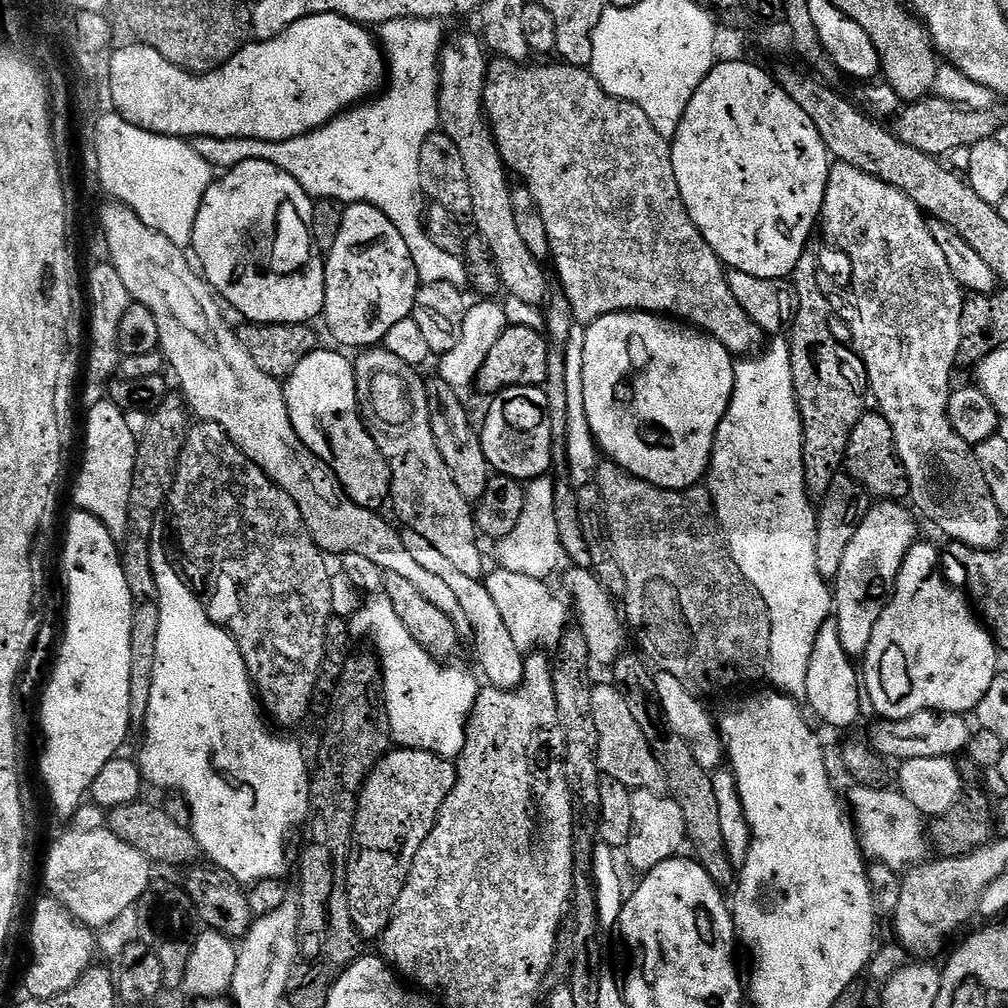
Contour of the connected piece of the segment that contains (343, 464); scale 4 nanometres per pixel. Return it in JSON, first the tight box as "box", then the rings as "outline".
{"box":[283,352,392,510],"outline":[[[311,352],[286,378],[283,385],[286,406],[294,430],[318,458],[332,467],[347,494],[358,506],[373,510],[383,509],[392,490],[392,475],[386,458],[373,444],[372,436],[360,416],[356,403],[356,369],[345,353]]]}

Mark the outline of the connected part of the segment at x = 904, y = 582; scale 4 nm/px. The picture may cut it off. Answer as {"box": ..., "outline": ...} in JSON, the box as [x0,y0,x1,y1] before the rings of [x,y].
{"box":[862,542,998,720],"outline":[[[917,542],[904,555],[890,599],[885,603],[884,613],[874,626],[870,646],[862,657],[862,688],[865,693],[868,691],[868,700],[877,717],[885,720],[905,720],[919,712],[972,714],[982,698],[986,698],[986,690],[996,681],[997,653],[998,645],[991,631],[974,615],[969,601],[942,575],[941,553],[936,553],[932,544]]]}

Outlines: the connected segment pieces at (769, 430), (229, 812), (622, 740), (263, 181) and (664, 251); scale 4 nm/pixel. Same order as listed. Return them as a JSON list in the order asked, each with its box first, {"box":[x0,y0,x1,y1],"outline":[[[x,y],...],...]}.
[{"box":[706,338,834,700],"outline":[[[776,338],[768,348],[765,356],[752,354],[741,359],[734,370],[734,394],[726,414],[716,431],[716,441],[712,447],[712,462],[706,473],[706,487],[712,494],[712,505],[716,507],[716,517],[720,523],[721,533],[728,546],[728,553],[738,566],[738,570],[752,583],[756,593],[766,602],[767,614],[771,622],[771,644],[768,651],[766,676],[769,676],[775,689],[800,700],[806,695],[806,678],[809,666],[814,662],[814,648],[816,640],[826,618],[831,617],[834,608],[834,596],[826,585],[825,577],[816,569],[816,513],[817,509],[811,504],[808,484],[804,481],[804,427],[800,421],[800,411],[796,405],[796,391],[792,381],[792,345],[787,339]]]},{"box":[138,542,312,886],"outline":[[[158,542],[152,544],[152,564],[153,572],[156,575],[157,588],[160,591],[160,621],[158,622],[157,660],[154,662],[149,712],[146,714],[142,731],[144,745],[140,748],[140,756],[138,755],[140,773],[143,774],[145,781],[151,787],[153,784],[156,788],[164,788],[163,790],[171,790],[183,794],[192,811],[190,831],[195,836],[201,853],[215,867],[226,870],[234,879],[239,880],[245,886],[253,886],[264,879],[281,878],[285,875],[284,871],[288,868],[288,856],[284,853],[284,847],[288,844],[288,835],[291,834],[292,827],[296,823],[299,825],[308,815],[308,803],[312,793],[309,757],[308,760],[304,757],[304,752],[300,749],[298,741],[283,740],[282,737],[275,736],[268,729],[269,721],[262,711],[262,705],[253,689],[252,680],[248,677],[246,662],[242,658],[234,638],[227,628],[220,627],[220,625],[210,619],[205,601],[203,599],[200,601],[184,585],[183,578],[172,569],[172,564],[168,561],[168,556],[164,553],[163,546],[158,544]]]},{"box":[590,682,668,795],"outline":[[[610,682],[594,686],[590,691],[590,696],[592,718],[594,718],[599,736],[596,760],[601,773],[614,778],[618,784],[625,786],[628,790],[646,789],[663,795],[668,789],[665,775],[662,774],[661,767],[658,766],[657,759],[650,750],[645,734],[631,717],[624,696]]]},{"box":[191,160,326,324],"outline":[[[251,160],[242,162],[238,166],[227,169],[221,178],[213,179],[212,184],[206,190],[202,198],[202,206],[198,210],[198,218],[194,222],[194,234],[192,235],[191,251],[196,251],[195,259],[200,259],[199,267],[202,275],[209,284],[212,285],[213,292],[225,305],[228,304],[236,312],[241,312],[245,321],[253,324],[308,324],[312,319],[319,317],[324,310],[324,299],[326,298],[326,278],[324,277],[324,261],[320,247],[314,242],[312,237],[312,206],[313,197],[308,195],[306,190],[286,170],[274,166],[270,162],[261,160]]]},{"box":[484,59,764,356],"outline":[[[493,59],[488,66],[488,80],[484,83],[484,112],[488,115],[488,122],[492,126],[492,133],[504,159],[504,166],[509,173],[521,176],[523,187],[534,194],[534,202],[542,214],[542,222],[546,222],[546,234],[550,238],[552,254],[551,263],[556,263],[556,272],[560,275],[559,287],[564,297],[570,302],[573,321],[587,326],[593,324],[611,312],[655,312],[681,322],[695,326],[701,332],[714,337],[726,346],[728,352],[734,356],[746,356],[757,348],[764,333],[752,319],[738,306],[738,298],[728,285],[726,265],[714,254],[710,242],[702,238],[698,226],[690,218],[686,206],[682,202],[682,194],[678,190],[678,178],[674,178],[674,162],[672,161],[672,145],[669,137],[658,134],[654,130],[654,122],[646,118],[646,113],[634,102],[626,102],[622,98],[614,98],[602,90],[602,86],[592,77],[587,67],[579,64],[544,64],[541,68],[532,68],[528,64],[515,64],[509,60]]]}]

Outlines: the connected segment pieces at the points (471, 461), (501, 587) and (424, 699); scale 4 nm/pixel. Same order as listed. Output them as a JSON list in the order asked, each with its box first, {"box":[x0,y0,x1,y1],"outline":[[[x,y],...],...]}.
[{"box":[429,376,488,500],"outline":[[[439,376],[433,377],[430,394],[429,397],[433,401],[440,400],[432,416],[432,429],[434,441],[438,443],[443,461],[446,462],[447,469],[450,470],[451,477],[454,478],[462,494],[469,500],[479,499],[488,481],[487,460],[484,451],[481,450],[479,431],[476,426],[473,426],[464,408],[461,395],[454,391],[445,380]]]},{"box":[484,567,567,651],"outline":[[[497,567],[485,577],[484,583],[494,601],[501,617],[505,619],[513,641],[523,651],[529,651],[534,644],[534,636],[542,636],[546,632],[557,633],[565,627],[567,605],[556,598],[545,581],[527,577],[526,574],[511,573],[510,570]]]},{"box":[350,592,480,759],"outline":[[[382,592],[369,595],[365,600],[367,600],[360,608],[360,610],[353,616],[352,622],[350,624],[353,632],[358,636],[371,636],[374,646],[373,649],[377,654],[381,667],[381,683],[382,691],[384,693],[384,707],[387,710],[388,716],[388,726],[389,735],[392,737],[393,743],[397,747],[404,748],[418,748],[425,749],[428,752],[436,753],[439,756],[446,757],[448,759],[455,759],[459,757],[461,750],[464,749],[465,744],[465,734],[467,732],[468,719],[472,715],[473,706],[476,704],[476,700],[479,696],[480,682],[468,672],[456,667],[456,666],[446,666],[441,668],[441,664],[435,657],[431,656],[428,651],[425,650],[423,646],[413,635],[406,630],[406,626],[403,625],[402,620],[398,618],[398,614],[395,613],[394,608],[390,604],[388,596],[384,595]]]}]

